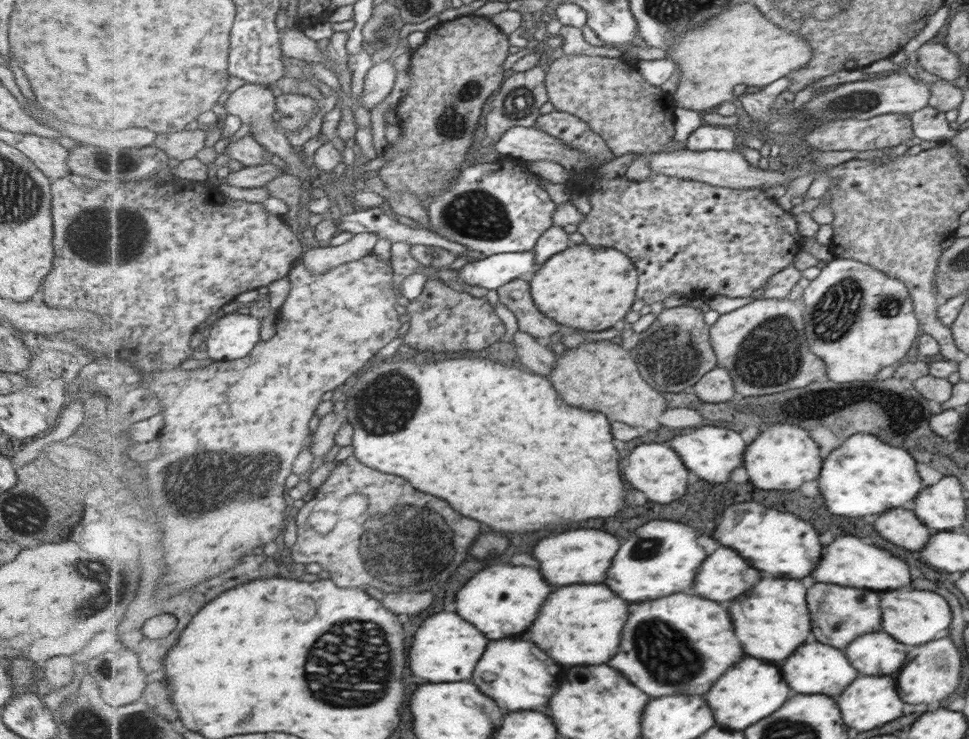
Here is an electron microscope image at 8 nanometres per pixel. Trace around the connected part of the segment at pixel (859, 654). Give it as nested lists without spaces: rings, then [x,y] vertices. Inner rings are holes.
[[[885,632],[865,634],[861,638],[854,638],[845,650],[848,661],[857,666],[855,670],[869,676],[887,676],[901,668],[907,654],[908,645],[895,642]],[[883,664],[883,670],[881,670]]]

